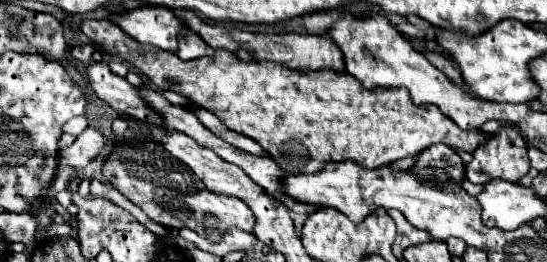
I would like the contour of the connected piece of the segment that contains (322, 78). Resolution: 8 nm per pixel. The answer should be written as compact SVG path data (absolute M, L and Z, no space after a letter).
M88 18L88 20L82 20L80 30L82 30L82 32L84 32L98 48L102 48L104 52L108 52L108 54L112 54L112 56L118 56L118 58L130 62L132 66L140 68L140 70L156 84L158 90L172 90L172 92L176 92L176 94L182 94L182 96L188 98L190 102L194 102L194 104L206 108L208 112L216 114L230 130L240 132L240 134L244 134L244 136L256 140L256 142L270 154L270 158L274 158L274 162L278 162L278 166L280 166L284 172L288 172L288 174L312 174L314 170L322 170L322 166L324 166L326 162L344 162L344 160L354 160L354 162L358 162L358 164L364 166L364 168L380 168L380 166L392 164L392 162L398 160L398 158L416 156L416 154L420 154L422 150L430 148L432 144L446 144L446 146L452 146L452 148L458 148L458 150L464 150L464 152L474 152L482 142L486 142L486 138L490 138L490 134L486 134L486 132L482 132L482 130L462 130L462 128L454 126L454 122L450 122L450 118L446 118L436 106L416 106L416 104L410 100L410 96L408 96L408 92L406 92L404 88L400 88L400 90L364 90L364 88L356 82L356 78L352 78L352 76L346 74L346 72L334 74L334 70L318 70L318 72L310 70L310 74L298 74L298 70L290 70L290 68L286 68L286 66L278 66L276 62L254 62L254 60L244 62L244 60L240 60L236 54L230 54L230 50L218 50L214 56L204 56L204 58L196 58L196 60L180 60L174 52L158 50L156 46L138 44L134 38L130 38L128 34L124 34L124 32L122 32L116 24L112 24L110 20L92 20L92 18Z

